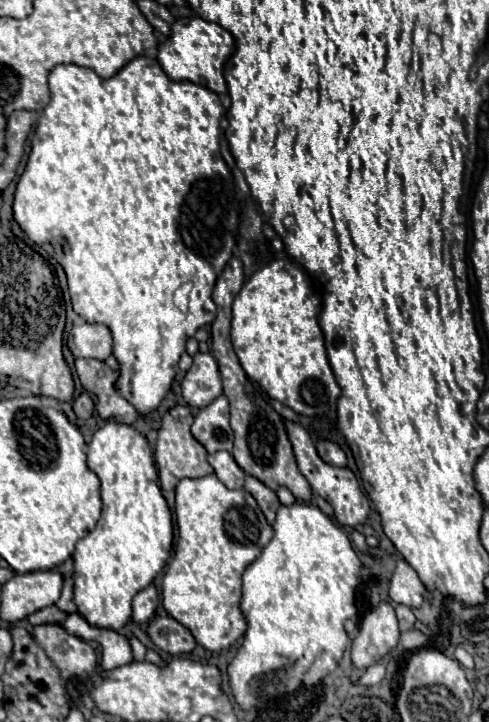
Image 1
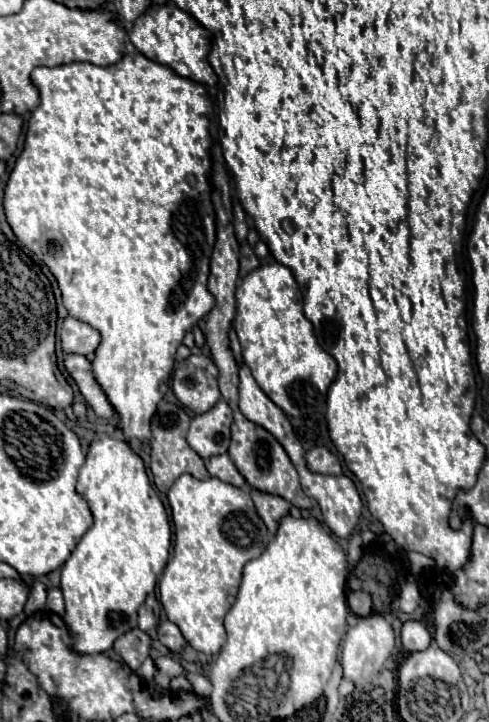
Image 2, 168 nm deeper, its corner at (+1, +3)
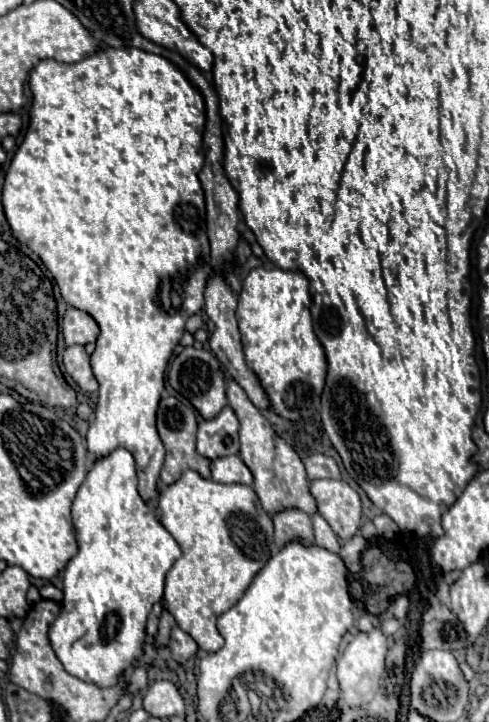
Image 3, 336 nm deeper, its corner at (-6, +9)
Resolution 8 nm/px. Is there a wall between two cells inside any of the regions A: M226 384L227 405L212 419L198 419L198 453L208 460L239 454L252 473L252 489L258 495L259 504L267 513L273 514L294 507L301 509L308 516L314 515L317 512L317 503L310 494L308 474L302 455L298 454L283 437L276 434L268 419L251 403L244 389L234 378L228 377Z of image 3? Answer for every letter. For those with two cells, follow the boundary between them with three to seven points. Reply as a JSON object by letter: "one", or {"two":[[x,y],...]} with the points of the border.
{"A":{"two":[[227,405],[235,412],[239,421],[239,453]]}}

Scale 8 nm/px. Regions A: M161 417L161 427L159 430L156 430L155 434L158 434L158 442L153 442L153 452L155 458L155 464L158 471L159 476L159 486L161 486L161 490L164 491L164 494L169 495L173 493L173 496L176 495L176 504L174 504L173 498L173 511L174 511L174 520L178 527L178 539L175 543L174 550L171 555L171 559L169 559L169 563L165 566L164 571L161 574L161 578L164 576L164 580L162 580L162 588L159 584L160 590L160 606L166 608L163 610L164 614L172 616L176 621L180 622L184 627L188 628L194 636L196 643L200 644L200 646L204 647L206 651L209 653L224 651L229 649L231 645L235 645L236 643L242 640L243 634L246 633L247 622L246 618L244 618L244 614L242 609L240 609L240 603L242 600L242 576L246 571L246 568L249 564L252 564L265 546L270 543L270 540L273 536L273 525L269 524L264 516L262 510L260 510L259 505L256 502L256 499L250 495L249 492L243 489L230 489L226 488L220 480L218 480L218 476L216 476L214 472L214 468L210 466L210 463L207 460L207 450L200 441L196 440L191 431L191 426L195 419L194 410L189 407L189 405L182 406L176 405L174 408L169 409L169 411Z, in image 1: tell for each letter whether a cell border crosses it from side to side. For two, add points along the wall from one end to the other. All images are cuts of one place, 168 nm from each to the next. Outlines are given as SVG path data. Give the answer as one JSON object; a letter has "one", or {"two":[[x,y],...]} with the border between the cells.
{"A":{"two":[[214,473],[197,478],[184,477],[175,486],[173,492]]}}

